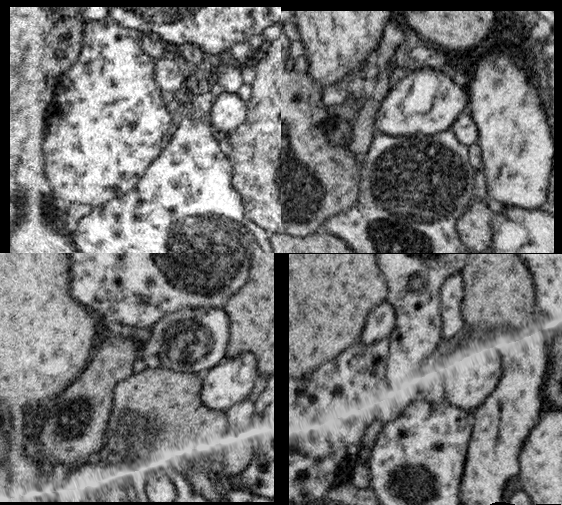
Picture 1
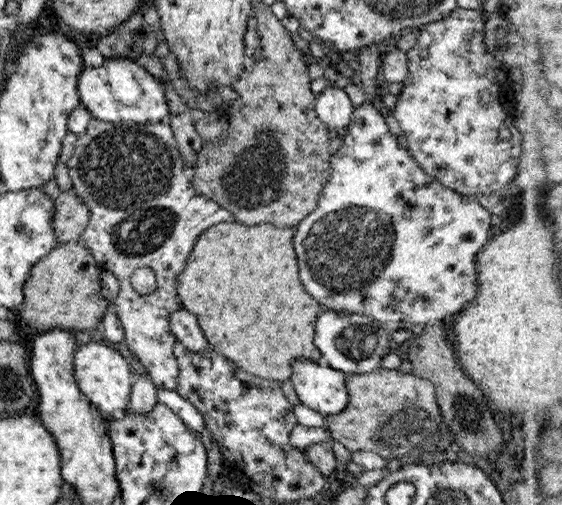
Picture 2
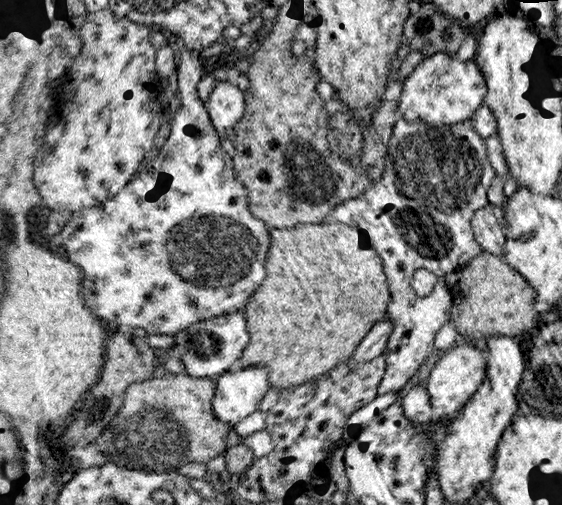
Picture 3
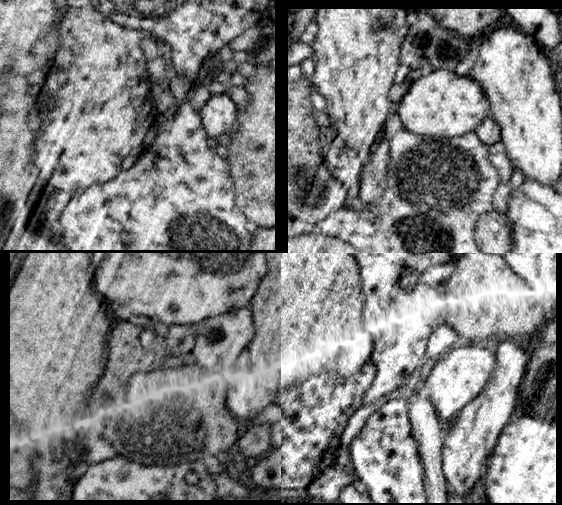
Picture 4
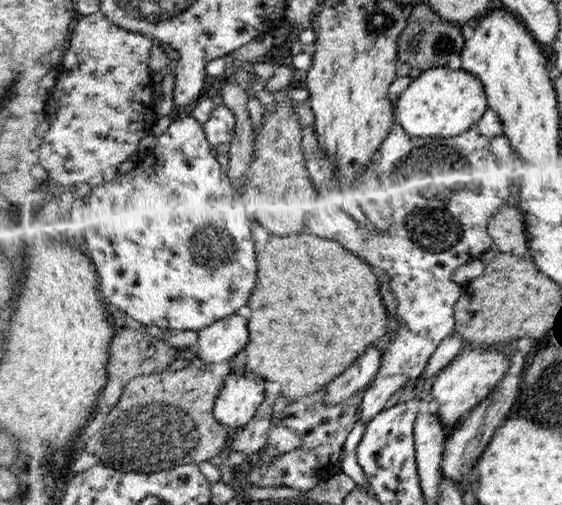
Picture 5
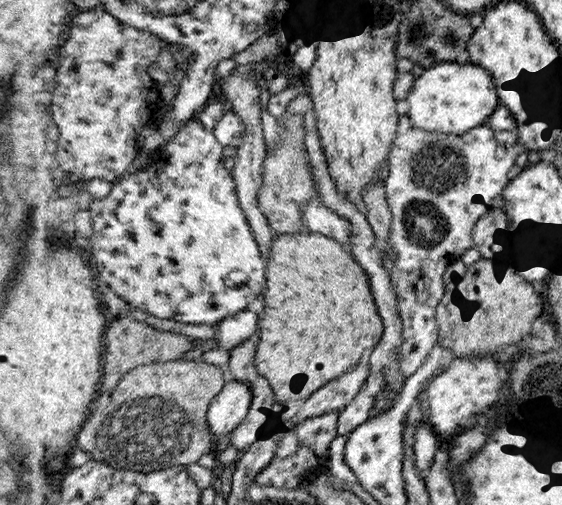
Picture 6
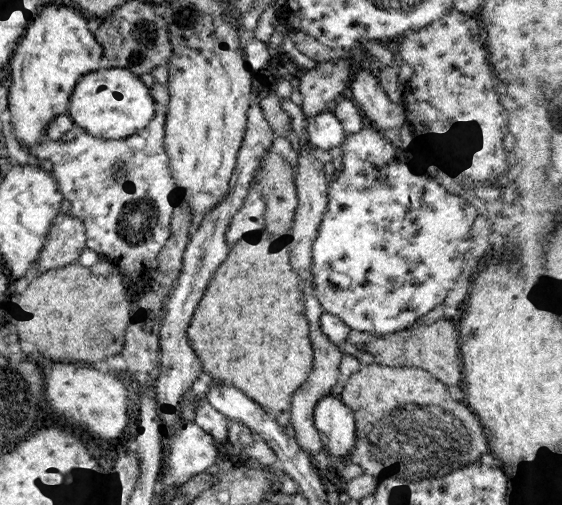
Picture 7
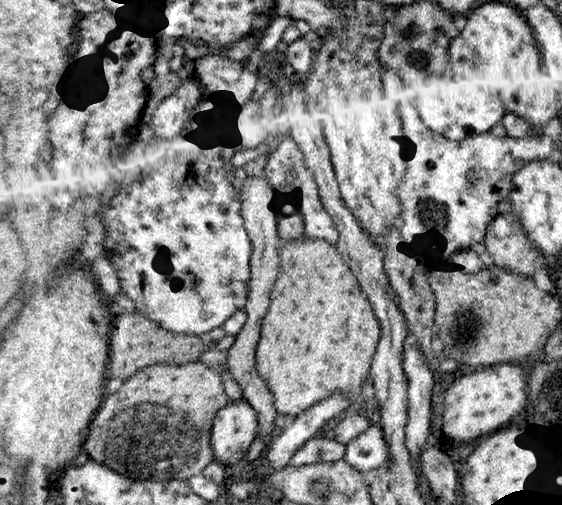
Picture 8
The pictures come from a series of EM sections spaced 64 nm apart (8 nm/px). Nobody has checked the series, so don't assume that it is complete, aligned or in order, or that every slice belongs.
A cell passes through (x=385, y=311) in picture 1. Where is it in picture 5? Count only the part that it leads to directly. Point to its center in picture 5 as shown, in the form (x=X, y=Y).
(x=363, y=373)

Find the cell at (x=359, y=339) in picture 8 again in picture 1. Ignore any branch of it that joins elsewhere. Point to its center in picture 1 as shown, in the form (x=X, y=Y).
(x=322, y=281)

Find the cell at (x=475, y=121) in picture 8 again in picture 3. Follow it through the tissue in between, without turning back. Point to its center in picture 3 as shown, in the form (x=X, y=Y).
(x=442, y=89)

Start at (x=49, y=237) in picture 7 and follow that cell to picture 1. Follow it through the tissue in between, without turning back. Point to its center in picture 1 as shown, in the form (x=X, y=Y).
(x=475, y=226)

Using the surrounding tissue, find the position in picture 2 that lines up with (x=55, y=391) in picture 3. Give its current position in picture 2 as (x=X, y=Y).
(x=506, y=387)

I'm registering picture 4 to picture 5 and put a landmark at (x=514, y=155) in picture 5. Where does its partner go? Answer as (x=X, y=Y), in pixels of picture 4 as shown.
(x=513, y=162)

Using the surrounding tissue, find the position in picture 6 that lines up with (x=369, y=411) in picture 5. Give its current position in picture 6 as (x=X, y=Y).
(x=361, y=412)

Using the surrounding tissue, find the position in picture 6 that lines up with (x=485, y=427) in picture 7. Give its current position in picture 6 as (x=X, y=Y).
(x=79, y=426)

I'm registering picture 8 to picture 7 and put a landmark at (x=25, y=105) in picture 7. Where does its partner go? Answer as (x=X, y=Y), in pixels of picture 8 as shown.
(x=544, y=103)

